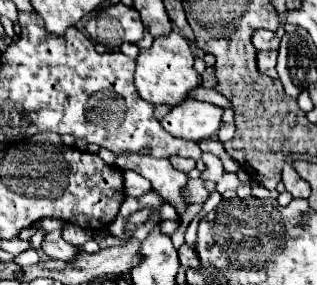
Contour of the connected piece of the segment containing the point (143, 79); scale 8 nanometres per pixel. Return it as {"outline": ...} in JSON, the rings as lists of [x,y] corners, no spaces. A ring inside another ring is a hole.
{"outline":[[[172,30],[166,36],[158,36],[150,48],[140,50],[136,58],[136,88],[138,94],[152,104],[180,104],[186,94],[200,84],[200,74],[194,70],[194,54],[188,46],[188,40]]]}

